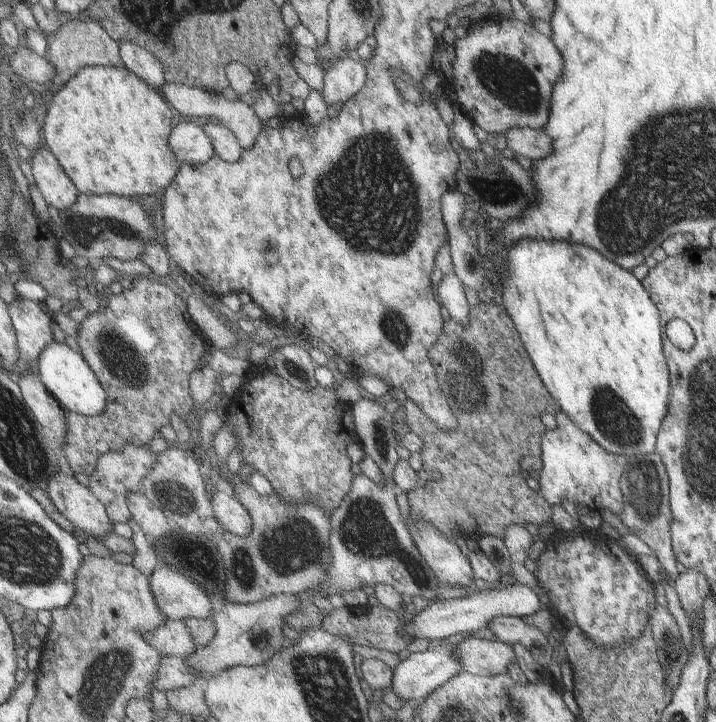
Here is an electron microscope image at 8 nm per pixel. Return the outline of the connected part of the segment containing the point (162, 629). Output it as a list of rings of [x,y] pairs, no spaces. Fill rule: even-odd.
[[[173,619],[157,625],[148,634],[145,633],[144,639],[162,655],[170,657],[185,658],[199,649],[184,622]]]

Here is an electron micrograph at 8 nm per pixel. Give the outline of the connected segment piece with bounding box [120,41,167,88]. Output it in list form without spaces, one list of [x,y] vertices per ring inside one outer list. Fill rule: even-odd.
[[[123,41],[120,43],[122,50],[122,57],[126,66],[137,73],[144,81],[156,88],[164,88],[167,84],[163,78],[163,71],[158,58],[152,52],[130,41]]]

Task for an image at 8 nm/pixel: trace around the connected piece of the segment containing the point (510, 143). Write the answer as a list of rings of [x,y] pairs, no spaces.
[[[512,128],[504,132],[506,146],[515,155],[521,154],[530,160],[545,158],[551,154],[551,140],[541,132],[530,128]]]

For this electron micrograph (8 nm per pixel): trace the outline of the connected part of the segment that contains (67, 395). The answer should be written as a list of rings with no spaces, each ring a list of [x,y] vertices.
[[[53,341],[44,348],[38,358],[40,377],[45,386],[67,412],[73,411],[82,415],[97,416],[108,406],[107,393],[97,375],[92,372],[84,356],[69,348],[63,342]]]

